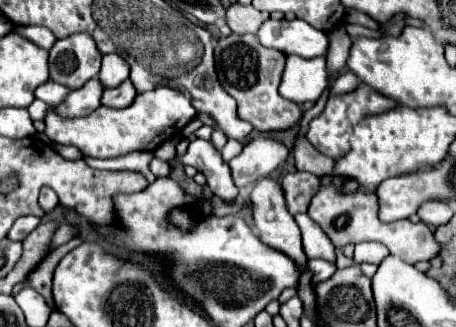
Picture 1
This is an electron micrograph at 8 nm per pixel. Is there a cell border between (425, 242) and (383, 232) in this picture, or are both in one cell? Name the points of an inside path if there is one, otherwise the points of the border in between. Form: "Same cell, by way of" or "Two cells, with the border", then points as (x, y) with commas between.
Same cell, by way of (404, 242)

